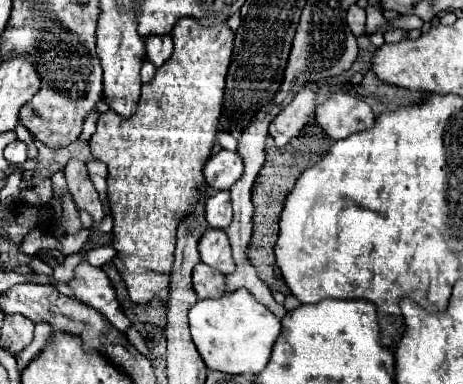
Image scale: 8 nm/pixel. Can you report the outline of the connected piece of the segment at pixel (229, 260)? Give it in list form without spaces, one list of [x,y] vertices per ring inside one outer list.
[[[209,228],[199,242],[199,254],[201,262],[217,268],[223,274],[231,274],[235,270],[235,262],[231,256],[231,246],[225,230]]]

